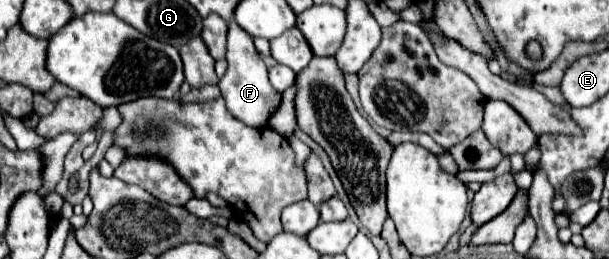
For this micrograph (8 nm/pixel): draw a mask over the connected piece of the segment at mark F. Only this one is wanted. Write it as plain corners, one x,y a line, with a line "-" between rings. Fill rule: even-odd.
235,21
229,23
229,33
227,33
227,63
229,67
223,79
219,79
219,89
227,103
229,113
233,113
233,117
237,117
249,127
255,129
267,127
269,117
277,111
281,103
281,93
271,87
267,79
267,67
253,45
253,37
245,33

